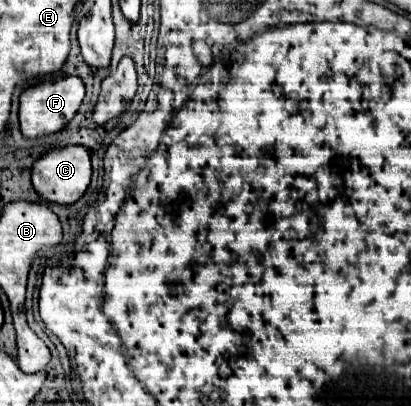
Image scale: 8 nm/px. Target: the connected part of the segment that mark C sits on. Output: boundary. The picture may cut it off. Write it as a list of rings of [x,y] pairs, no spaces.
[[[67,146],[67,148],[57,148],[41,156],[33,164],[33,188],[39,194],[43,202],[53,202],[61,206],[71,206],[83,194],[87,192],[87,186],[91,182],[91,158],[89,152],[83,146]]]

